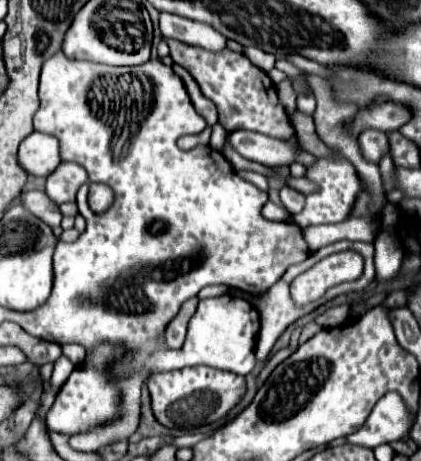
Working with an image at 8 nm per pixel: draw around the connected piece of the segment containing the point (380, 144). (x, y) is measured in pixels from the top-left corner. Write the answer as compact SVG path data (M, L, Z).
M368 128L366 132L362 132L358 142L360 142L362 154L372 162L378 162L380 156L388 150L388 134L378 132L376 128Z

